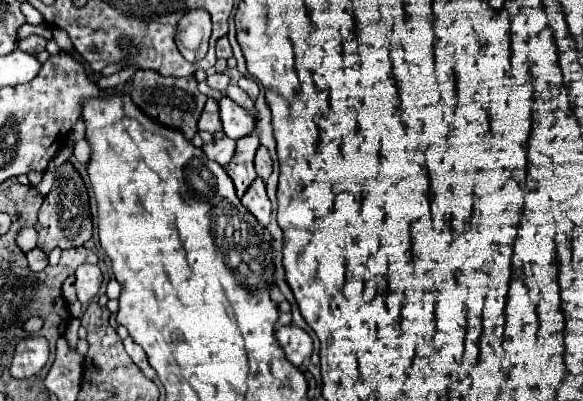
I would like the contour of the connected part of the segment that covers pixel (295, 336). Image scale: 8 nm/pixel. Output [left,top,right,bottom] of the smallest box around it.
[277,325,313,367]

